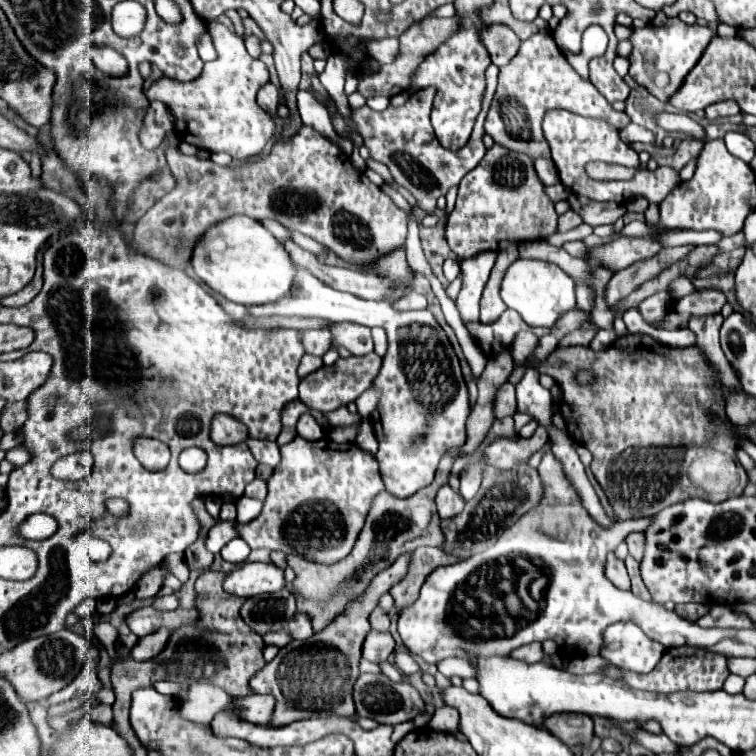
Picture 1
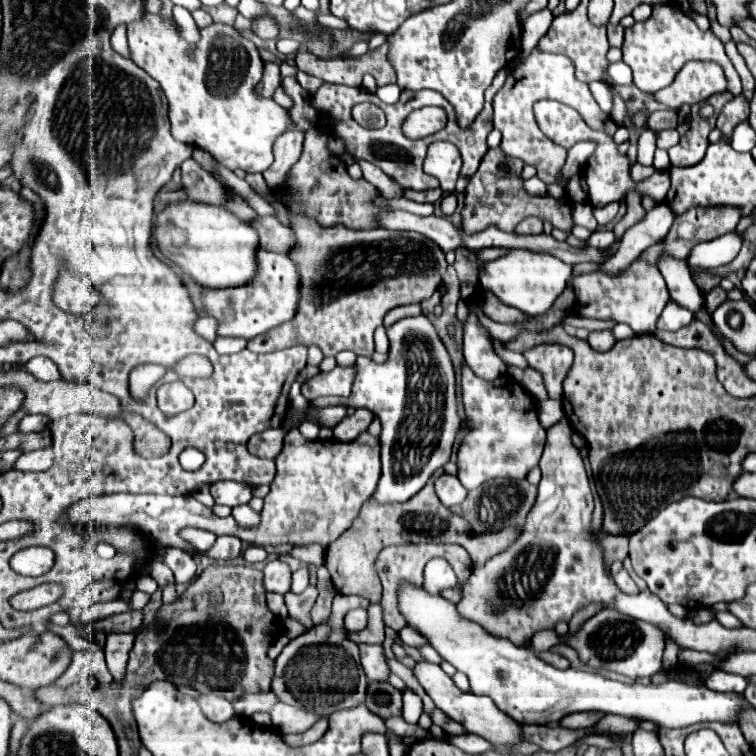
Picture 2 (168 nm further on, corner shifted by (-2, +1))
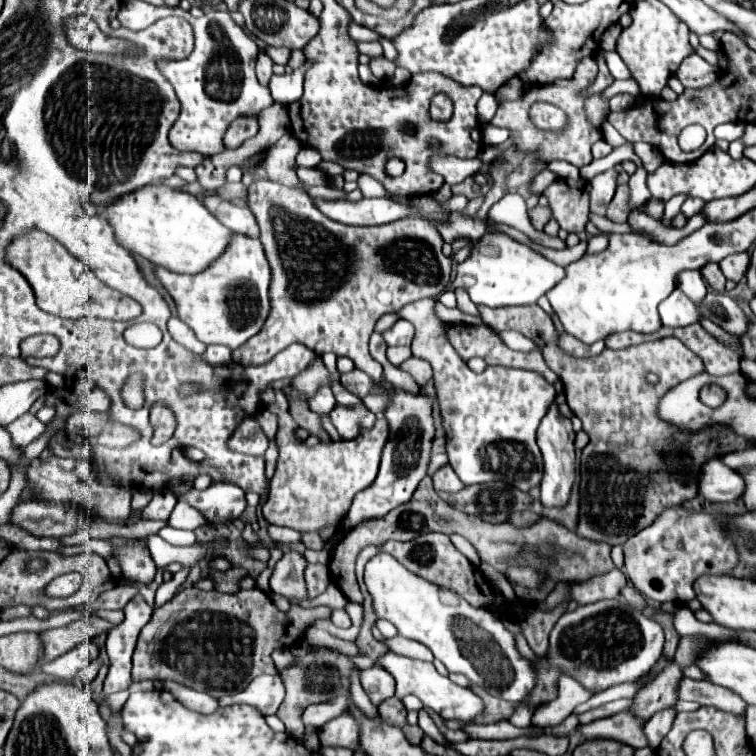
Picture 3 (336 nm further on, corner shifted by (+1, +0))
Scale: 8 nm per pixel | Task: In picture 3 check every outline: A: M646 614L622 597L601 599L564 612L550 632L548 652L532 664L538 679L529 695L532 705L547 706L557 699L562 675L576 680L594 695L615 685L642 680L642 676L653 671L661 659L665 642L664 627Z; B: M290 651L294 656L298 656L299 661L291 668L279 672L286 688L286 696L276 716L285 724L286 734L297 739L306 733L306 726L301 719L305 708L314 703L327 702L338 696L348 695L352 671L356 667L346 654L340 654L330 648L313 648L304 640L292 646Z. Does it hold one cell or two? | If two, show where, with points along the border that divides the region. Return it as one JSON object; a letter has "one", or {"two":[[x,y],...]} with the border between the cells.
{"A":"one","B":"one"}

